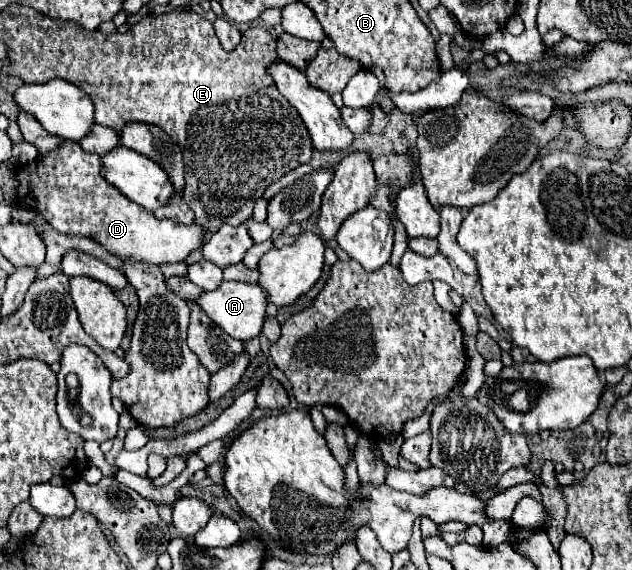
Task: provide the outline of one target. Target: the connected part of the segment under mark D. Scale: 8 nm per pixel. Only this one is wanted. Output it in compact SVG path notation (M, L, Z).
M62 141L62 145L50 151L48 155L22 165L16 171L16 181L18 181L16 187L18 205L40 211L56 231L76 237L88 237L120 259L136 259L140 263L150 263L150 265L178 263L184 261L184 257L188 257L192 249L198 249L206 235L196 223L186 227L180 223L172 223L170 219L156 219L142 205L130 201L124 193L120 193L114 185L110 185L102 177L102 159L96 153L84 151L76 141Z

